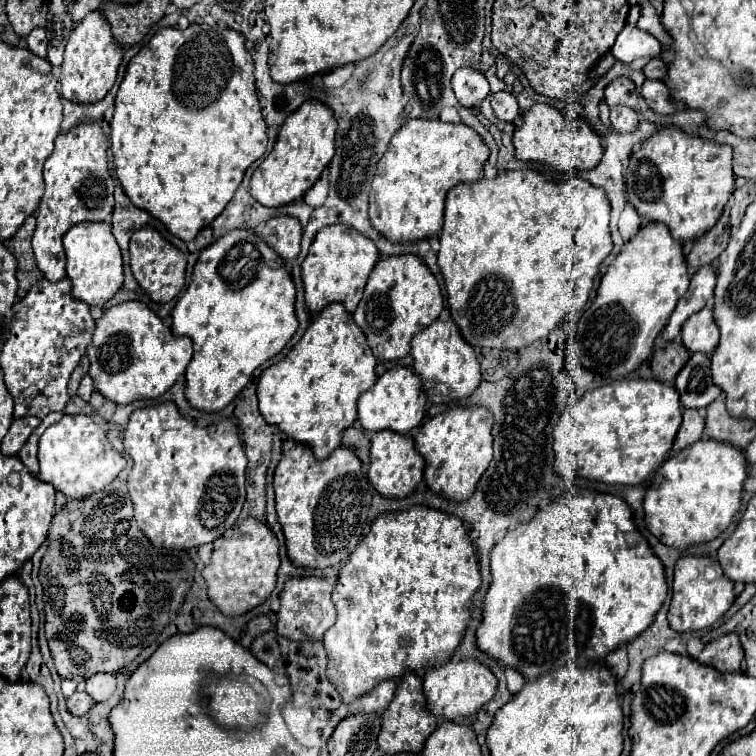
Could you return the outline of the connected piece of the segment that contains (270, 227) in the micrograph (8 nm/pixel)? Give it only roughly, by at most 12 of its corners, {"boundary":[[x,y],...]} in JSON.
{"boundary":[[274,217],[260,237],[280,259],[300,253],[302,227],[294,217]]}

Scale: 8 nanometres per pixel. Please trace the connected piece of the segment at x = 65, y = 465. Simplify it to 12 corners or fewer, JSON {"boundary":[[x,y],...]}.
{"boundary":[[64,415],[40,437],[38,479],[66,499],[126,467],[102,425]]}

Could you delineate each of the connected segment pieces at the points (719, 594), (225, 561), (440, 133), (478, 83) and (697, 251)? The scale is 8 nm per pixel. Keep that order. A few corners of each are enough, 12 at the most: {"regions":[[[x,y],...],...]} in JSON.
{"regions":[[[680,557],[668,623],[678,633],[714,625],[734,585],[710,557]],[[244,519],[202,577],[226,615],[262,605],[276,587],[278,539]],[[410,119],[372,179],[372,227],[392,243],[442,229],[446,193],[478,181],[474,129]],[[470,67],[452,77],[462,107],[476,107],[490,93],[488,79]],[[728,209],[686,255],[690,271],[708,265],[728,245]]]}

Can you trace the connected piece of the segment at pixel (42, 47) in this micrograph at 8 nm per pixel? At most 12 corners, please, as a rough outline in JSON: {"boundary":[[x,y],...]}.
{"boundary":[[34,29],[26,37],[28,49],[46,59],[46,33]]}

